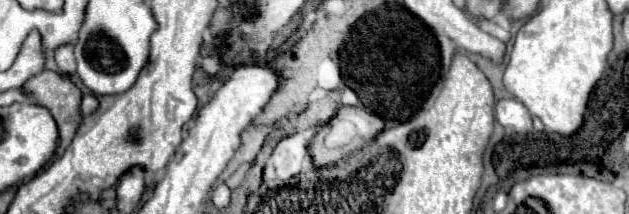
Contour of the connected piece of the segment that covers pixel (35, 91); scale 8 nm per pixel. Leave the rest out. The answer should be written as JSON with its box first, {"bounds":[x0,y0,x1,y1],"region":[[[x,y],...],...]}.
{"bounds":[22,70,82,172],"region":[[[42,70],[40,74],[32,76],[22,90],[40,106],[48,108],[56,120],[58,126],[58,148],[54,152],[54,156],[40,168],[40,172],[44,172],[54,160],[58,160],[64,150],[68,148],[68,144],[72,142],[72,136],[76,134],[76,128],[82,120],[80,114],[80,90],[66,78],[62,78],[56,72],[50,70]]]}

